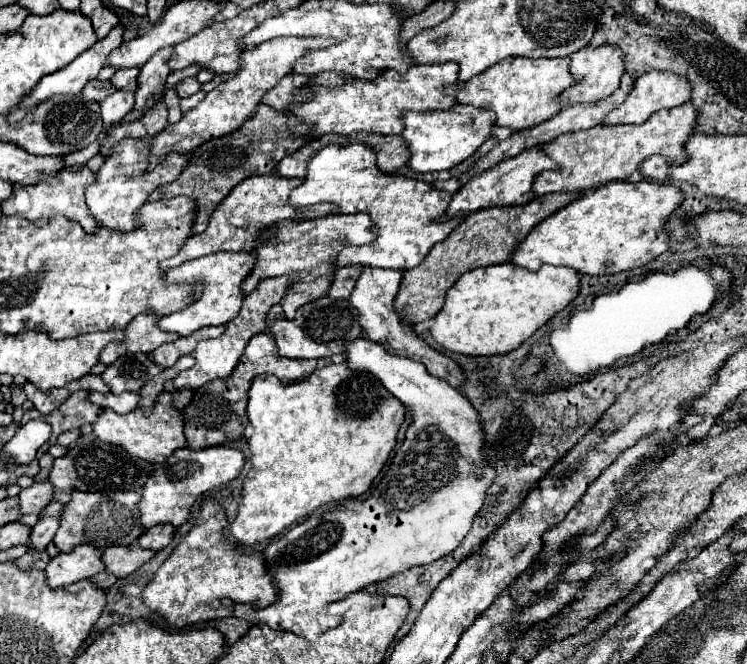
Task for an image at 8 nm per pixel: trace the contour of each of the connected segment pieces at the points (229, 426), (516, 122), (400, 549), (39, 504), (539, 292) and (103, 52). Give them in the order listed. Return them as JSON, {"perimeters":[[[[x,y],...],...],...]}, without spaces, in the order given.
{"perimeters":[[[[257,334],[249,340],[243,356],[239,358],[239,364],[235,366],[235,370],[229,374],[229,378],[225,380],[213,380],[201,388],[195,390],[195,396],[191,400],[191,404],[183,410],[185,416],[185,436],[187,436],[187,446],[193,450],[199,448],[207,448],[207,446],[219,446],[225,444],[229,440],[237,440],[243,436],[249,418],[247,418],[247,392],[251,386],[251,380],[259,374],[271,372],[275,374],[281,382],[297,382],[297,380],[305,380],[313,370],[317,368],[317,360],[289,360],[279,356],[279,348],[277,342],[273,338],[273,334]]],[[[505,58],[497,66],[491,66],[477,78],[471,78],[467,84],[469,104],[479,108],[489,108],[497,114],[499,126],[509,126],[513,130],[525,130],[537,126],[553,114],[557,114],[563,106],[561,94],[563,90],[577,84],[577,78],[569,72],[569,58],[561,60],[533,60],[533,58]]],[[[359,338],[347,346],[347,364],[353,370],[367,370],[375,374],[383,386],[413,414],[413,422],[407,428],[401,448],[395,452],[385,476],[375,488],[375,494],[391,494],[391,502],[381,500],[381,496],[371,496],[367,500],[351,502],[351,506],[361,506],[361,510],[347,508],[311,514],[305,522],[271,542],[265,550],[267,570],[279,588],[277,602],[267,608],[237,606],[235,610],[235,616],[247,620],[249,624],[269,624],[273,630],[291,630],[307,640],[315,640],[319,634],[341,622],[339,616],[328,612],[329,604],[343,600],[351,592],[363,590],[369,584],[383,582],[413,566],[423,566],[451,554],[471,530],[473,518],[483,506],[485,492],[497,476],[495,468],[483,456],[485,432],[481,418],[467,396],[459,390],[449,386],[445,380],[431,376],[419,362],[393,354],[389,356],[389,352],[367,338]]],[[[47,480],[35,482],[31,488],[19,492],[19,506],[23,514],[39,514],[53,500],[53,484]]],[[[507,262],[507,264],[493,264],[487,268],[471,270],[455,282],[453,290],[449,290],[445,306],[431,320],[433,322],[431,336],[445,350],[467,354],[467,356],[493,356],[493,354],[511,352],[511,350],[519,348],[527,338],[531,338],[557,312],[561,312],[565,306],[569,306],[577,298],[579,286],[581,286],[581,276],[577,270],[571,270],[571,268],[543,266],[537,272],[529,272],[521,266]]],[[[115,26],[103,40],[99,40],[89,50],[85,50],[77,60],[73,60],[65,68],[45,76],[37,84],[37,88],[21,100],[19,108],[35,106],[37,102],[51,98],[53,94],[81,94],[83,86],[91,78],[97,78],[99,70],[107,64],[107,56],[111,54],[111,50],[115,50],[121,44],[123,44],[123,28]]]]}

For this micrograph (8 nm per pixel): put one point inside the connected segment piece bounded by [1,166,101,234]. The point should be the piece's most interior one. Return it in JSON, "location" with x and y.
{"location":[65,195]}

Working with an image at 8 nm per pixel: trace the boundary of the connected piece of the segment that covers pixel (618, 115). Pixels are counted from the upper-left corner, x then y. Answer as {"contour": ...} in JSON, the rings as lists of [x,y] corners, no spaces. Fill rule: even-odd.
{"contour":[[[651,70],[651,72],[637,76],[627,100],[619,108],[615,108],[611,114],[607,114],[607,118],[603,122],[605,124],[641,124],[657,110],[675,108],[675,106],[685,104],[689,100],[689,96],[691,96],[691,86],[689,86],[689,80],[685,76],[681,78],[679,74],[673,74],[673,72]]]}

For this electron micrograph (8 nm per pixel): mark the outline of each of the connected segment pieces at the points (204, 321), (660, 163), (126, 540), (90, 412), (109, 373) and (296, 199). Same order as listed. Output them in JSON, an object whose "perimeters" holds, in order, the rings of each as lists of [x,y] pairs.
{"perimeters":[[[[217,252],[217,254],[201,256],[193,262],[185,262],[179,268],[167,270],[167,276],[165,276],[167,282],[197,282],[199,280],[203,282],[203,294],[195,304],[183,308],[181,312],[161,318],[159,326],[167,332],[189,336],[203,326],[219,326],[219,324],[231,322],[243,306],[245,296],[241,292],[241,284],[247,280],[255,264],[257,264],[257,256],[253,252]]],[[[649,156],[641,168],[643,176],[655,180],[655,182],[667,182],[667,180],[673,180],[673,168],[667,166],[667,160],[661,158],[661,156]]],[[[73,492],[71,502],[65,504],[61,526],[55,534],[55,546],[61,552],[71,552],[79,544],[91,544],[99,550],[133,544],[145,532],[139,518],[139,500],[139,492],[117,492],[109,496],[99,492]]],[[[79,390],[79,392],[71,394],[57,410],[53,410],[47,416],[37,412],[35,406],[27,400],[23,404],[23,412],[25,414],[23,414],[21,422],[25,424],[25,422],[29,422],[33,418],[39,418],[39,420],[45,420],[45,422],[49,422],[53,426],[51,440],[39,450],[39,456],[41,456],[43,452],[47,452],[49,446],[55,444],[55,440],[57,440],[57,436],[61,432],[67,432],[67,430],[73,430],[73,428],[81,428],[85,424],[95,424],[95,420],[101,414],[101,410],[103,410],[101,406],[95,406],[95,404],[89,402],[89,390]]],[[[127,354],[125,358],[115,360],[101,374],[111,386],[113,394],[121,392],[139,392],[153,376],[161,374],[165,368],[155,364],[149,354]]],[[[363,142],[329,144],[309,162],[309,172],[303,184],[293,190],[289,204],[293,208],[301,208],[319,202],[337,204],[343,214],[367,210],[379,234],[371,244],[345,246],[337,258],[337,266],[365,264],[375,268],[409,270],[417,266],[429,254],[429,250],[437,242],[445,240],[465,218],[445,218],[451,202],[451,194],[447,190],[437,190],[433,184],[423,180],[381,172],[377,168],[375,150]]]]}

